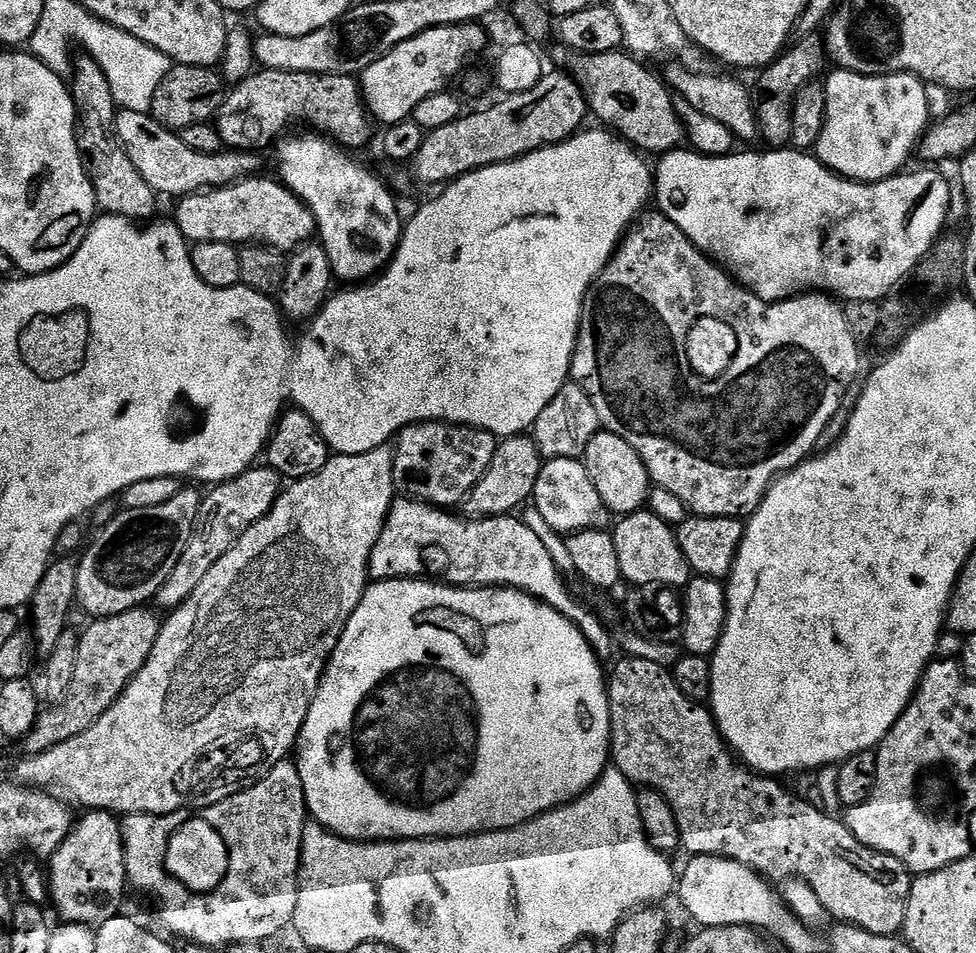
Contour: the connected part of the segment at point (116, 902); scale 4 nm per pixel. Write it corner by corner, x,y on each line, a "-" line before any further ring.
88,810
83,815
84,817
80,816
75,821
72,832
62,842
60,849
51,856
52,869
47,869
46,883
50,893
50,904
56,907
63,923
99,926
110,918
121,915
122,912
120,903
124,900
124,884
126,888
129,883
124,861
124,834
121,821
113,813

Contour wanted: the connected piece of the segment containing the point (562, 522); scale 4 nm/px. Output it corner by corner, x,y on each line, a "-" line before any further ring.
558,458
549,460
540,469
540,477
534,493
534,508
542,514
547,527
556,532
571,534
587,528
599,528
610,516
604,507
602,498
588,472
588,465
583,459

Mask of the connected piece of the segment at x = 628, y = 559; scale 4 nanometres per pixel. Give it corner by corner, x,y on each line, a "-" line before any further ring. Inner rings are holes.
651,510
631,512
629,516
621,516
615,521
614,535
618,546
618,564
622,566
622,577
635,586
645,584
660,584
663,588
683,589
688,581
693,579
692,567
688,565
686,554
682,552
677,529
662,518
658,518

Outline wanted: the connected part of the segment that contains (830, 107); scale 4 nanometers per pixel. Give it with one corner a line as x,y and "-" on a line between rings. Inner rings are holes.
847,70
830,72
828,80
823,81
826,122
814,149
816,159
845,180
891,180
914,156
921,136
930,127
925,81
910,72
889,76
863,76

